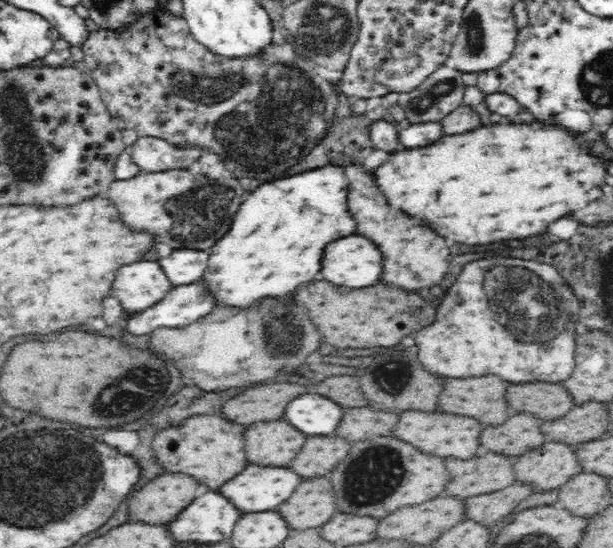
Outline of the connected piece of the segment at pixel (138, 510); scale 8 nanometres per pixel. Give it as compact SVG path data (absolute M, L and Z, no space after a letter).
M159 474L129 496L129 518L157 526L167 524L197 496L197 486L199 482L187 474Z

